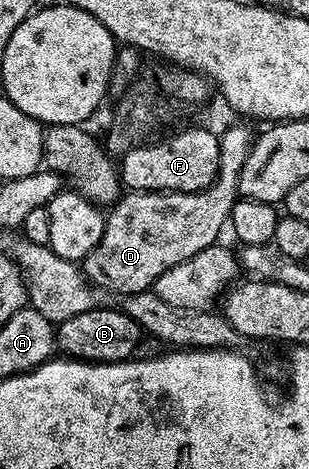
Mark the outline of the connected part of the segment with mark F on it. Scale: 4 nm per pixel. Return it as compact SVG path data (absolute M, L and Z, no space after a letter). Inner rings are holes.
M183 129L152 145L136 144L118 162L119 180L136 193L201 193L219 173L219 137L207 129Z

